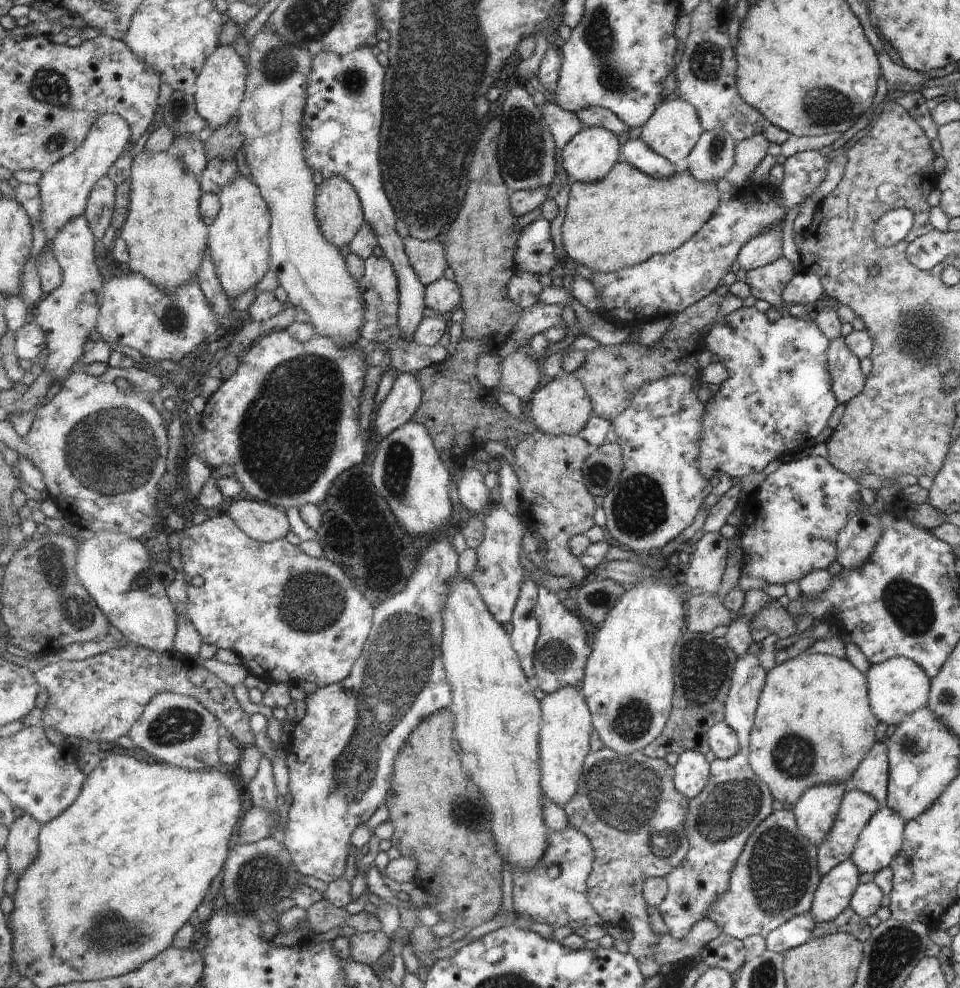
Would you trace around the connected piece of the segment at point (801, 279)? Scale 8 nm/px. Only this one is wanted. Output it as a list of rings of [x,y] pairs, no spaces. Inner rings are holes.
[[[796,273],[794,278],[788,282],[788,286],[782,290],[784,304],[800,304],[806,306],[819,300],[825,292],[822,288],[820,278],[812,273]]]

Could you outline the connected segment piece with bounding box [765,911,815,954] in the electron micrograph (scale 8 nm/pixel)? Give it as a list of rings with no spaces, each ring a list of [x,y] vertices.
[[[810,911],[794,916],[792,920],[788,920],[768,933],[765,938],[767,950],[781,954],[800,946],[811,939],[814,927],[814,917]]]

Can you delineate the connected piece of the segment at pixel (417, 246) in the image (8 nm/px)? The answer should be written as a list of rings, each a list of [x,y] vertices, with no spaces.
[[[414,237],[404,238],[408,258],[420,274],[420,282],[429,287],[444,278],[444,271],[448,267],[446,242],[443,238],[434,241],[423,241]]]

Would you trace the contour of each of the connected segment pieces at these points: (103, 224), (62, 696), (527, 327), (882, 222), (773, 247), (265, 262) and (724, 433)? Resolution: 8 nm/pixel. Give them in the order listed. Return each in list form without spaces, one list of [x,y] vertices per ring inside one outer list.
[[[106,177],[100,180],[89,202],[87,210],[88,220],[98,241],[102,242],[108,228],[113,225],[114,213],[117,205],[117,184],[112,178]]]
[[[129,643],[123,648],[113,648],[104,654],[83,661],[67,661],[60,659],[51,665],[46,665],[36,672],[40,686],[51,691],[50,705],[43,714],[43,727],[45,730],[52,728],[65,737],[76,736],[81,740],[90,742],[116,742],[122,736],[131,734],[136,721],[144,716],[147,705],[155,700],[162,692],[174,692],[196,697],[196,700],[204,703],[223,723],[223,729],[241,747],[252,746],[256,742],[256,734],[250,726],[252,715],[248,714],[240,705],[240,700],[234,692],[234,686],[230,685],[226,677],[214,674],[205,667],[200,660],[180,657],[176,652],[163,653]]]
[[[538,303],[534,308],[526,309],[524,318],[516,326],[516,332],[512,334],[511,339],[520,345],[519,350],[527,350],[536,334],[563,324],[562,314],[564,314],[564,306]]]
[[[907,208],[888,211],[874,226],[873,238],[878,246],[894,246],[908,236],[914,226],[914,214]]]
[[[770,226],[762,236],[752,238],[739,253],[740,268],[749,271],[776,262],[782,255],[782,228]]]
[[[238,176],[232,184],[228,184],[220,192],[222,210],[218,220],[211,226],[210,251],[212,258],[218,266],[218,274],[222,280],[224,290],[229,294],[230,300],[253,288],[258,291],[260,281],[272,270],[272,224],[273,216],[271,206],[264,198],[263,190],[255,179],[250,180],[248,176]]]
[[[742,306],[738,310],[726,315],[724,318],[716,322],[704,337],[704,342],[708,346],[708,350],[712,352],[715,357],[720,358],[720,364],[728,370],[728,378],[718,384],[720,386],[716,394],[712,394],[712,402],[708,402],[708,414],[706,414],[706,422],[708,422],[708,434],[704,436],[704,440],[700,440],[700,455],[699,455],[699,467],[702,474],[712,477],[714,474],[719,477],[726,473],[732,478],[742,478],[743,476],[762,472],[764,468],[773,460],[781,460],[785,455],[793,455],[796,452],[800,452],[800,448],[809,448],[813,445],[814,440],[826,426],[828,426],[828,420],[832,416],[832,412],[838,402],[832,394],[831,376],[828,372],[826,352],[828,352],[828,346],[830,346],[830,339],[826,338],[822,331],[814,321],[801,319],[799,317],[781,316],[776,321],[768,320],[768,317],[764,312],[759,311],[754,306]]]

